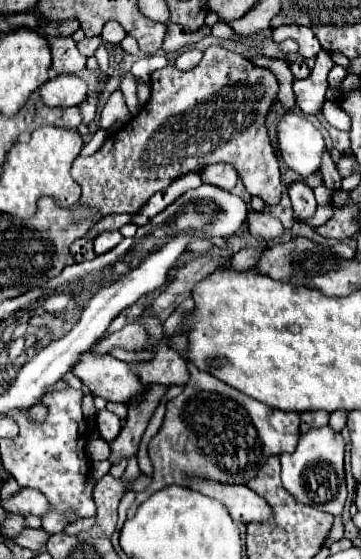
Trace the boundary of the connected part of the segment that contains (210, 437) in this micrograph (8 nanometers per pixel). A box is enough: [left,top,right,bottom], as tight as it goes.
[127,363,300,519]

